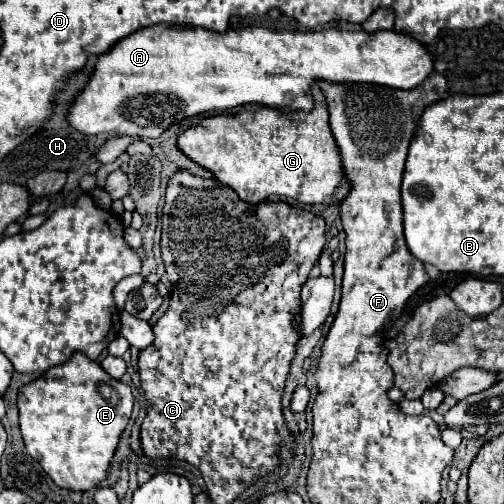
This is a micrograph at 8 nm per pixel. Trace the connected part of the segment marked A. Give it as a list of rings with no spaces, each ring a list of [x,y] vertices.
[[[158,24],[126,36],[124,40],[114,44],[108,54],[98,58],[96,70],[84,92],[70,108],[68,120],[82,134],[126,134],[146,140],[158,138],[164,130],[184,118],[206,112],[224,112],[244,104],[270,106],[282,114],[294,110],[310,112],[314,108],[312,84],[320,80],[336,84],[380,84],[408,90],[424,82],[432,70],[434,64],[426,48],[418,40],[394,30],[380,30],[374,34],[368,34],[364,30],[348,32],[336,28],[310,32],[274,32],[268,28],[250,26],[240,30],[226,30],[222,34],[204,28]]]

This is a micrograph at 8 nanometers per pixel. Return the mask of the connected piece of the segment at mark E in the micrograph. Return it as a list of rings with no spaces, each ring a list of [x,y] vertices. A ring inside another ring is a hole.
[[[74,354],[62,366],[50,368],[38,380],[20,388],[18,394],[18,410],[20,410],[20,430],[28,454],[40,462],[44,472],[60,486],[68,490],[86,492],[98,486],[110,470],[114,452],[120,444],[120,436],[132,416],[134,396],[132,388],[120,380],[114,380],[100,368],[98,362],[88,360],[84,354]]]

